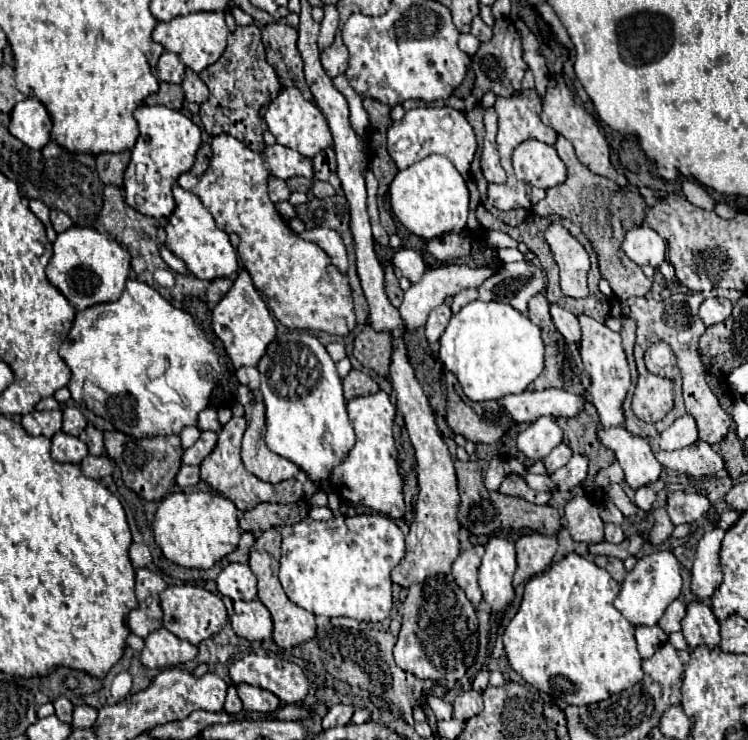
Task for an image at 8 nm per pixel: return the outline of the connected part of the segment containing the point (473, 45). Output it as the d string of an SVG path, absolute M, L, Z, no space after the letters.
M466 33L466 35L460 35L460 41L458 41L458 45L460 45L460 49L464 51L470 57L476 54L480 46L480 41L472 35L472 33Z

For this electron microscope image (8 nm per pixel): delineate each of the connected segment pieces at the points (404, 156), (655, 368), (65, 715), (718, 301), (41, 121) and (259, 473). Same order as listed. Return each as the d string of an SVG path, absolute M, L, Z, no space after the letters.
M418 107L406 111L400 123L390 125L388 153L396 161L398 169L406 169L432 153L440 153L454 163L462 177L468 177L468 169L476 153L476 137L462 111L456 111L452 107Z
M658 341L654 343L648 351L646 351L646 367L650 373L658 375L658 377L666 377L674 383L674 407L672 411L660 421L660 423L654 423L652 429L656 433L660 433L664 427L668 427L672 421L676 421L678 417L684 415L684 401L682 401L682 377L680 377L680 371L678 371L678 365L676 365L676 359L674 359L674 353L670 349L670 345Z
M58 697L54 701L54 709L56 709L56 717L62 723L70 723L72 721L72 703L66 697Z
M708 297L702 301L700 305L700 319L704 321L706 327L710 325L716 325L716 323L722 323L724 319L728 319L728 315L732 313L732 303L724 297Z
M30 97L16 103L10 113L8 129L30 149L42 149L50 141L52 119L40 101Z
M258 401L252 405L252 417L242 439L242 461L244 467L262 481L280 483L298 475L298 467L272 453L264 443L264 403Z

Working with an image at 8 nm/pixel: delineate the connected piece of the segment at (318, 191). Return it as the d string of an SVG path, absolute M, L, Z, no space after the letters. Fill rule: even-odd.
M314 181L312 191L314 191L314 195L316 195L318 199L324 199L324 197L332 197L332 195L334 195L332 185L326 183L326 181Z

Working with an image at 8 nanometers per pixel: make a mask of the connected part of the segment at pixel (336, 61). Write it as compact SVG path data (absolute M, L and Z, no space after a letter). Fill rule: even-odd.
M338 39L334 41L332 47L324 49L320 57L322 57L322 65L324 65L326 73L328 73L332 79L348 69L348 49L346 49L344 43L338 41Z

